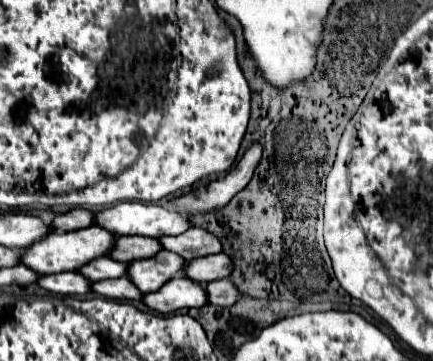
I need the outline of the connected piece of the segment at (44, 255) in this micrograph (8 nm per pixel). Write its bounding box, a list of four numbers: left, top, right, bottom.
[22,226,116,274]

